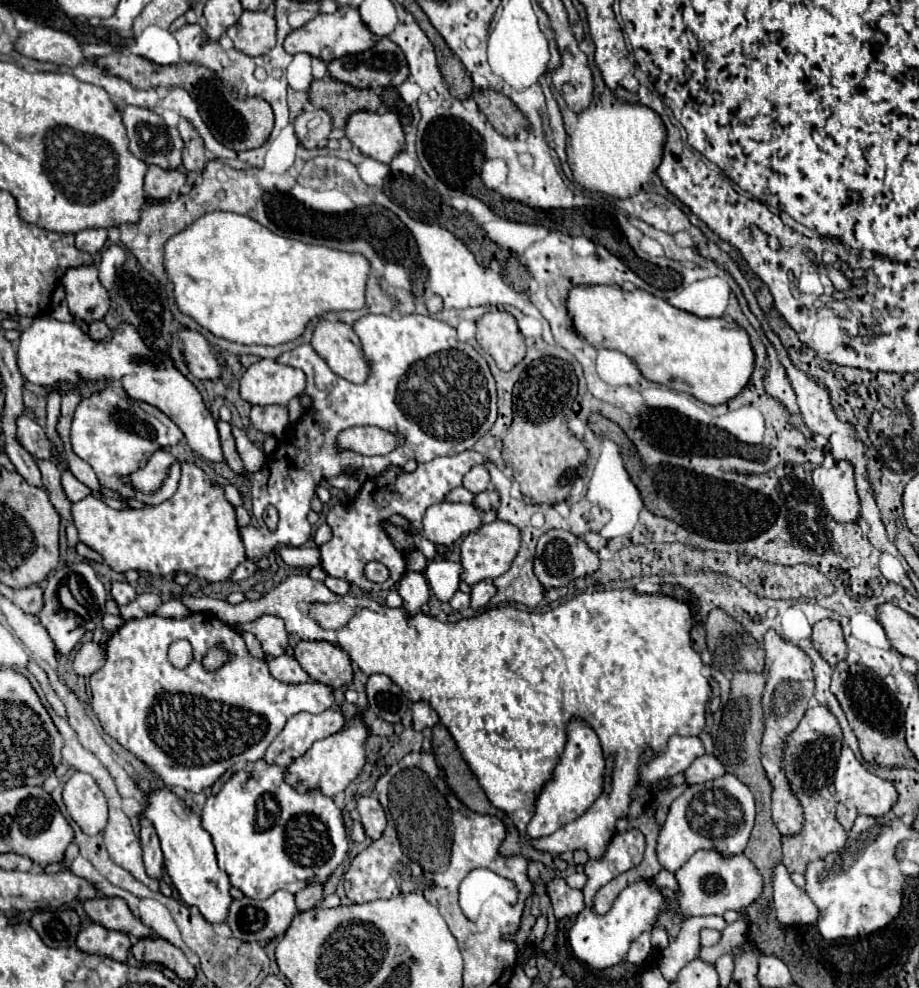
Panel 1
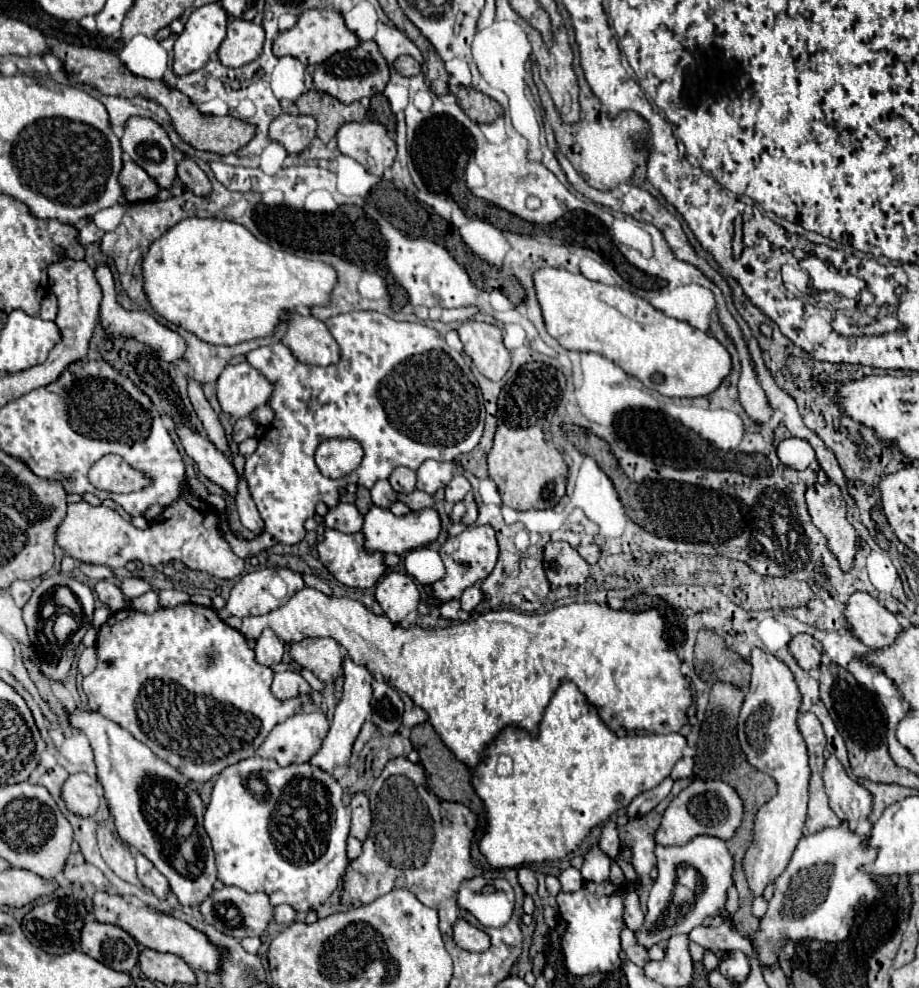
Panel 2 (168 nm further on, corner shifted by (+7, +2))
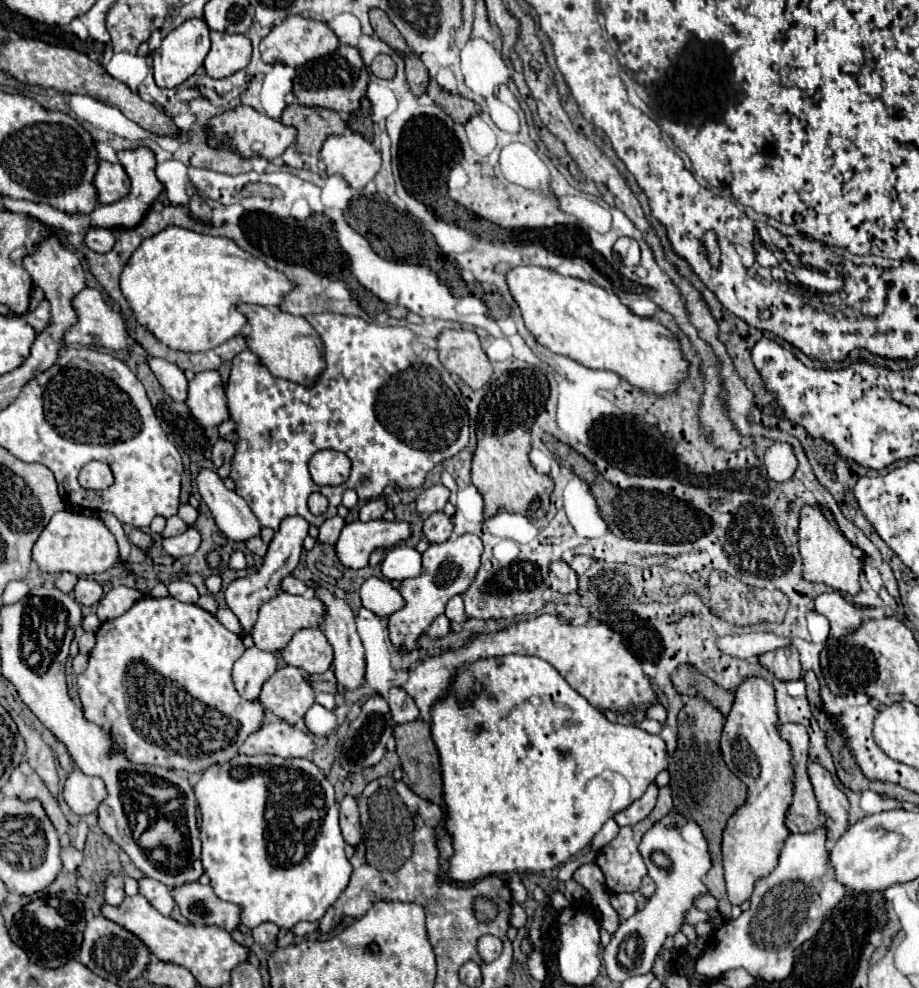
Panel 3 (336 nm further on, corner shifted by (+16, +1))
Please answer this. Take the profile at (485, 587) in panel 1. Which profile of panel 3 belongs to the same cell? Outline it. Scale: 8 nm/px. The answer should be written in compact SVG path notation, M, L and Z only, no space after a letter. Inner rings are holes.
M454 595L454 597L448 601L444 615L446 615L448 621L450 621L450 629L452 629L454 633L460 633L464 621L466 621L464 603L462 603L462 597L460 597L460 595Z

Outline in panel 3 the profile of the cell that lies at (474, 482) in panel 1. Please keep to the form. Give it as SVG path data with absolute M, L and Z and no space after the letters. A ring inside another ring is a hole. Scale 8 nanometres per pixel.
M438 483L438 485L432 485L428 489L424 489L418 497L416 497L416 511L420 515L430 515L430 513L436 513L436 511L442 511L446 501L450 497L450 491Z

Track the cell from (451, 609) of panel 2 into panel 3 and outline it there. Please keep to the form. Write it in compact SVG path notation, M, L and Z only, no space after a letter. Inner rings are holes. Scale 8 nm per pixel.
M440 615L440 617L436 617L436 621L428 627L428 637L432 637L432 639L442 639L442 637L446 637L448 635L448 631L450 631L450 623L448 623L448 619L446 619L446 615Z

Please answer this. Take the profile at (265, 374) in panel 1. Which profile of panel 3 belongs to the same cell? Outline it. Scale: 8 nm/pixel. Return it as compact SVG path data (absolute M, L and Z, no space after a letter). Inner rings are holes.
M202 371L188 383L186 405L190 413L204 425L216 427L230 417L226 405L226 391L218 371Z

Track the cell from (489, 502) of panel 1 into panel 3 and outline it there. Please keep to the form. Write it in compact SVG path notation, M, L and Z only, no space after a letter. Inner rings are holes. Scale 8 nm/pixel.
M438 511L438 513L432 513L424 519L422 533L434 545L434 543L444 543L446 539L450 539L452 529L454 529L452 519L448 515L444 515L442 511Z

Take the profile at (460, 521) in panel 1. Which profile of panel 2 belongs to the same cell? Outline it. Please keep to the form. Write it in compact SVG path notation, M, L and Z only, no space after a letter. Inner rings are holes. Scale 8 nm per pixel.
M373 506L365 514L365 524L363 524L363 534L365 534L365 546L369 550L381 550L381 552L393 552L393 554L407 554L409 550L417 550L421 546L431 546L439 534L441 534L441 516L435 508L425 508L417 512L409 512L407 516L393 516L389 510Z

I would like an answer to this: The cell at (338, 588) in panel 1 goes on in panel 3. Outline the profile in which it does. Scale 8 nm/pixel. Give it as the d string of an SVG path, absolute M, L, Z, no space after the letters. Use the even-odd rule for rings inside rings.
M288 575L288 577L284 577L284 579L280 581L280 589L282 589L284 593L290 593L290 595L306 595L306 593L310 591L310 587L308 587L306 583L294 579L292 575Z

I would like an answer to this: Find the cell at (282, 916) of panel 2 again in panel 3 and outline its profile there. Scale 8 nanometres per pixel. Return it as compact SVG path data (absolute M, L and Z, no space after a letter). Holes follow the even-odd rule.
M262 923L262 925L254 927L252 937L254 937L256 943L260 943L260 945L268 945L268 943L276 941L278 933L280 933L280 929L278 929L274 923Z

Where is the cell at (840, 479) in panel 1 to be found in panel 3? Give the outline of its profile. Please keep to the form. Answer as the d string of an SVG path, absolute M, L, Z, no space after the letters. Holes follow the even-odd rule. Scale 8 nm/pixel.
M804 507L800 511L800 529L798 529L798 549L802 557L802 577L812 583L822 583L832 587L834 591L856 595L860 591L860 573L862 561L852 555L852 545L842 535L834 521L826 519L820 509Z

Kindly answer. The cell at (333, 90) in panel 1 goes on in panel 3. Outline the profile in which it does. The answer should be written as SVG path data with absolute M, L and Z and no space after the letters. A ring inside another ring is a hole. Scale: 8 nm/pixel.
M298 103L284 109L280 123L296 129L294 149L306 155L318 155L326 137L342 135L348 129L346 121L336 111L302 107Z

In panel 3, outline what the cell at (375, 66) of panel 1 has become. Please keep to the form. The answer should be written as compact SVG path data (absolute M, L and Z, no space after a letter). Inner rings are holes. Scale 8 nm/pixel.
M340 45L334 53L298 67L292 91L300 105L324 107L336 113L352 113L360 107L360 99L366 93L366 85L368 85L368 71L366 65L362 63L360 51L350 45Z

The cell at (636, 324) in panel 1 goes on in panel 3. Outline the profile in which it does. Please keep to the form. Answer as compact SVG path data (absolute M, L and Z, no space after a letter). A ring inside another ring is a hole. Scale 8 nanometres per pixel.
M514 267L506 275L506 283L514 301L522 311L526 329L536 337L538 343L546 345L552 353L570 357L588 369L614 371L626 381L630 381L634 387L656 395L674 391L678 383L686 377L688 363L682 359L678 339L660 323L648 317L634 315L626 305L620 303L616 295L610 295L596 283L582 281L576 277L564 277L544 267Z

